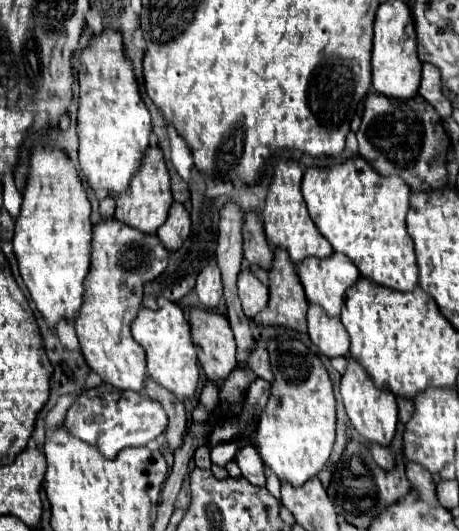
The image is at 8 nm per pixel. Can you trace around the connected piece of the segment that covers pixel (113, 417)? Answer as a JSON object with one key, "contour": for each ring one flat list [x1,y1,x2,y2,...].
{"contour":[[101,384,97,388,83,390,83,394,77,398,77,402,69,408,65,426,69,428,69,432,73,436,93,444,105,458,115,458,119,454,119,450,123,450,123,448,145,446,149,440,155,440,159,434,163,434,163,430,167,428,167,414,163,410,163,406,159,406,159,402,149,400,145,394,135,394,133,390,115,390,115,386]]}

